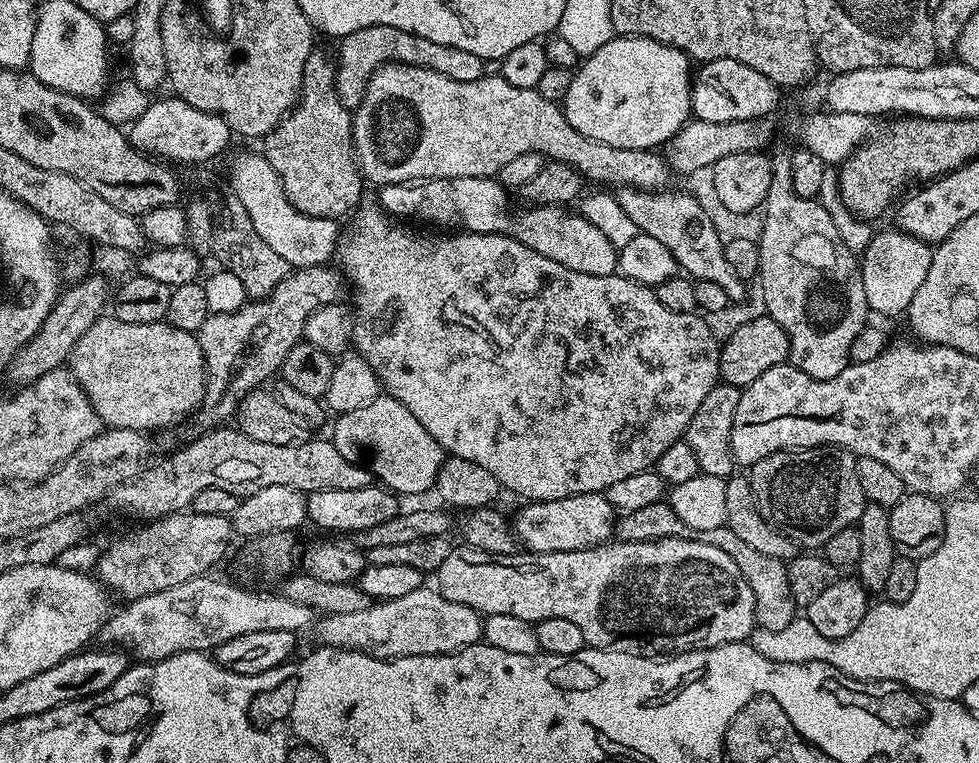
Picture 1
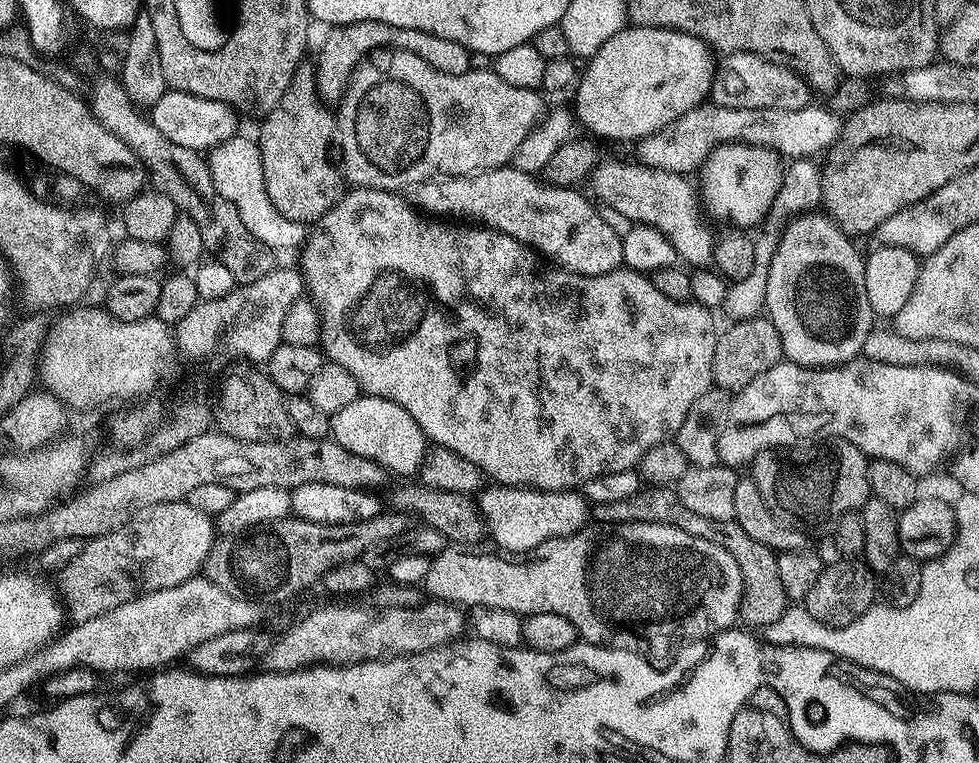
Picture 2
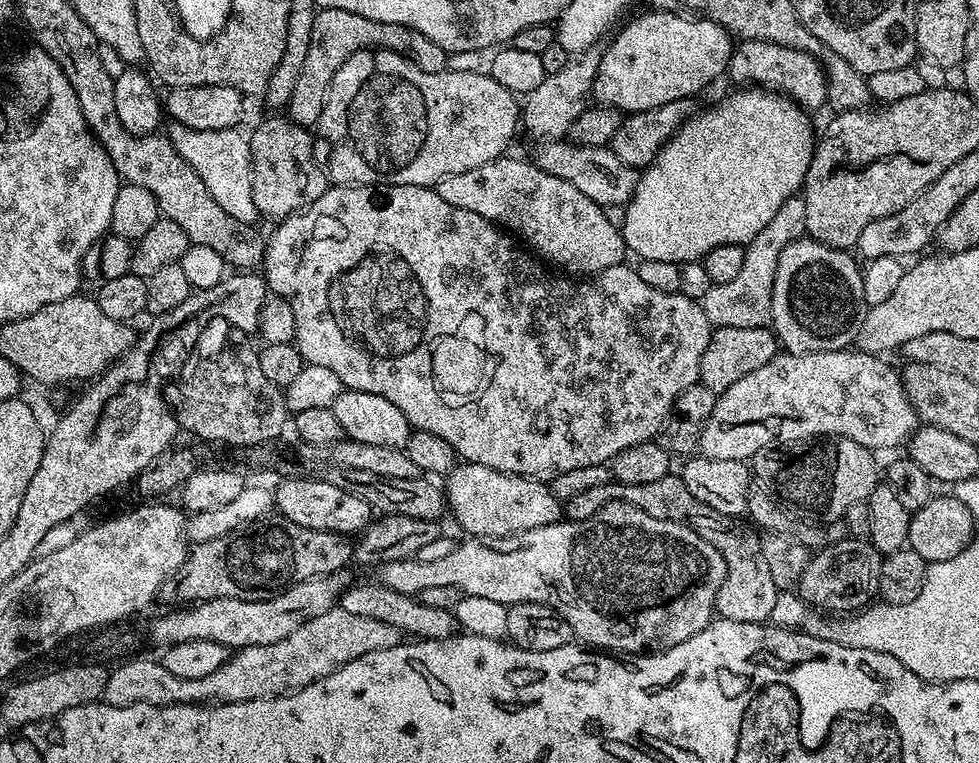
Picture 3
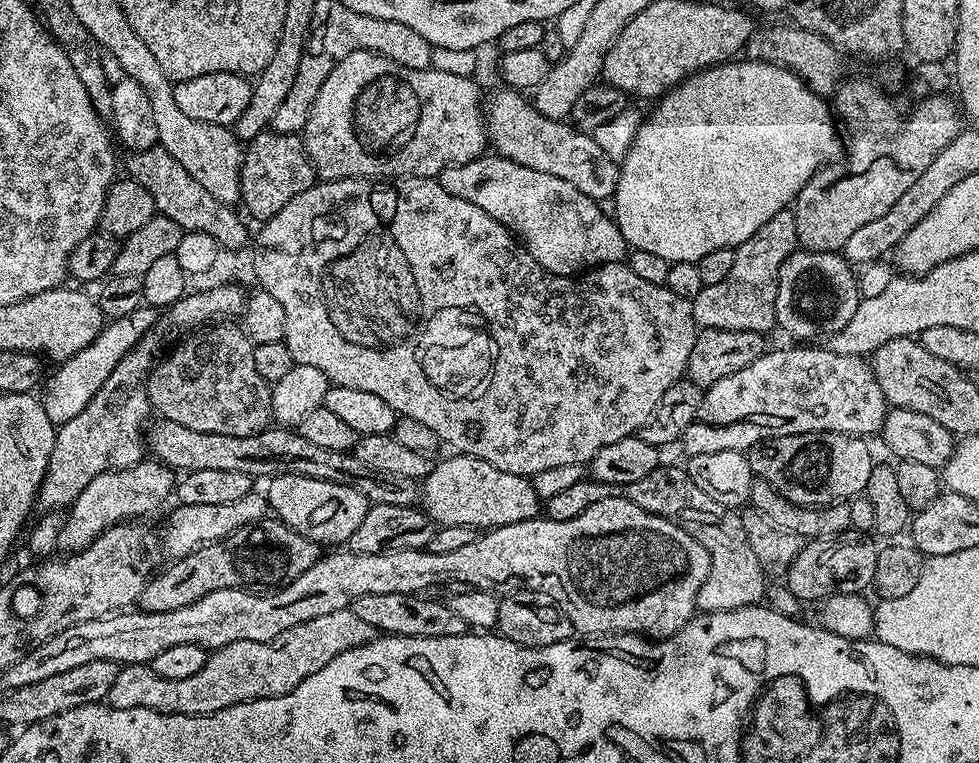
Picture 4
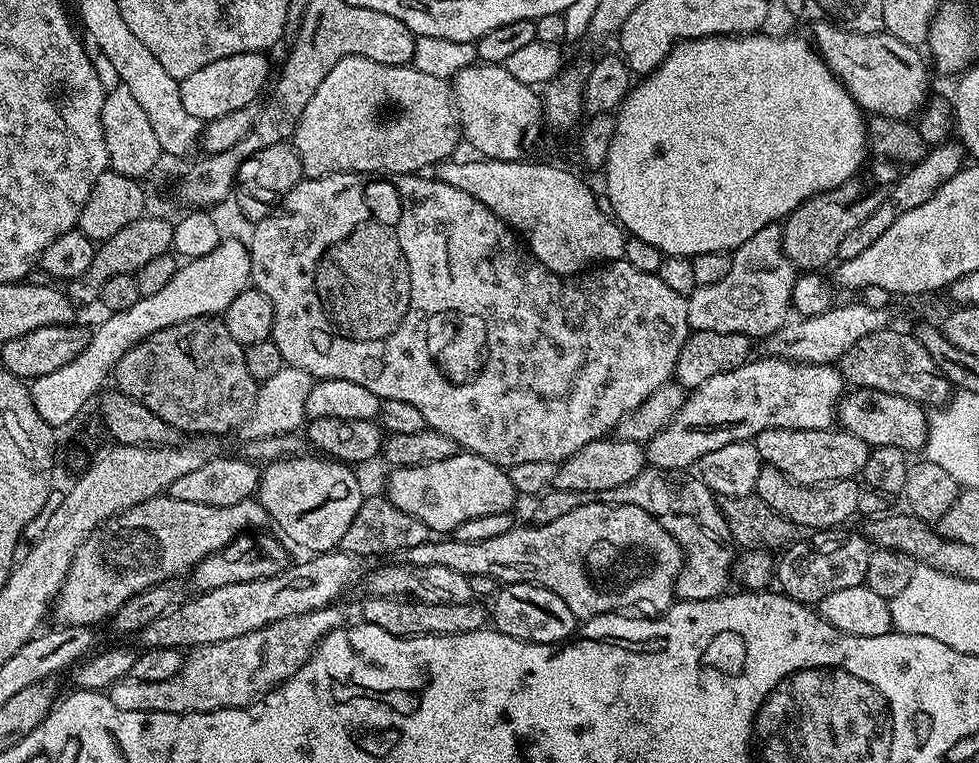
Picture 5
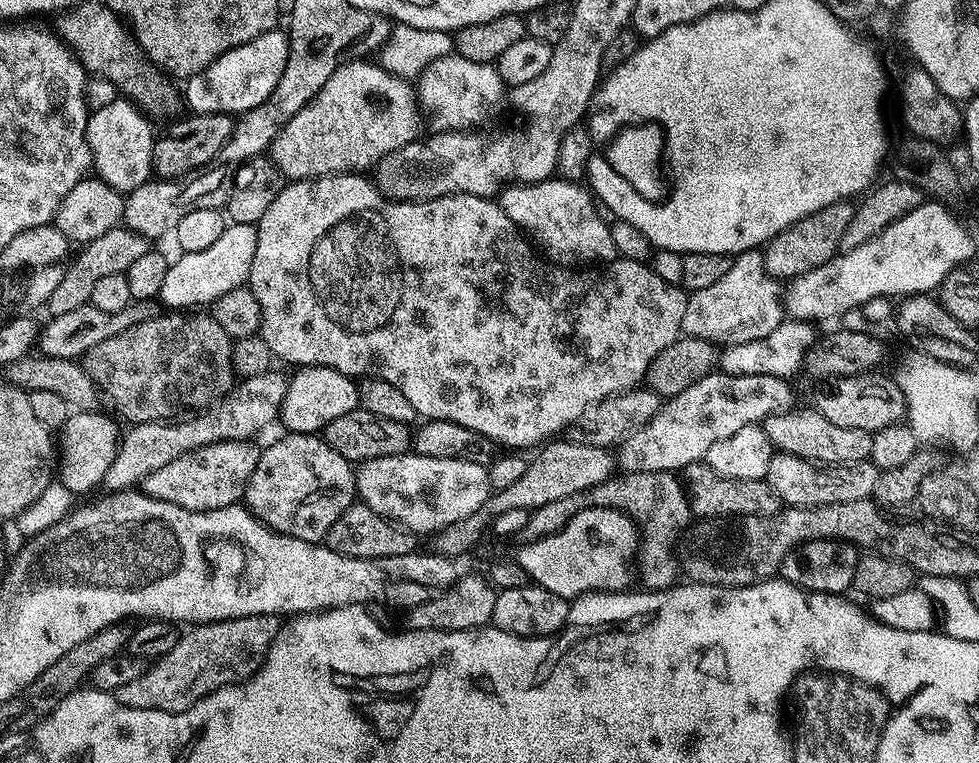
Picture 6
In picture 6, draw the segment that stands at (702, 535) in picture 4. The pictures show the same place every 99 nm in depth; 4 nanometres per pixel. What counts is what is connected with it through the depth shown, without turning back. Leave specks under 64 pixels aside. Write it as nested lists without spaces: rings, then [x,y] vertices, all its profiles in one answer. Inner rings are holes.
[[[621,471],[586,492],[579,492],[570,498],[558,498],[558,502],[550,502],[541,508],[531,509],[526,526],[522,526],[520,531],[519,539],[527,542],[537,540],[539,536],[549,536],[557,532],[574,514],[590,507],[616,508],[636,521],[642,537],[642,547],[638,552],[638,576],[639,579],[641,576],[645,589],[671,588],[677,583],[679,576],[676,575],[679,573],[681,575],[682,572],[678,563],[677,548],[685,535],[684,527],[694,520],[685,485],[677,473]]]

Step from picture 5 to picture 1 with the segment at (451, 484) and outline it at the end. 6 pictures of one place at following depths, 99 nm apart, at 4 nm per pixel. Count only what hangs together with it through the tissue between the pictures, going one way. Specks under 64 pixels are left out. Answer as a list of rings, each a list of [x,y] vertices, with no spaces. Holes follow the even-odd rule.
[[[599,492],[574,494],[570,498],[554,498],[550,502],[533,500],[514,516],[516,538],[529,552],[565,552],[586,550],[607,544],[614,536],[618,513],[605,496]]]

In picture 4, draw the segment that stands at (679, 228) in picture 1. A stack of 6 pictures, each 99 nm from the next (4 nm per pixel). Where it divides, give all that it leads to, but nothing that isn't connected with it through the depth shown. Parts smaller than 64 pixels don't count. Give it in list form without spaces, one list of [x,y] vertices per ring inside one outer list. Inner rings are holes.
[[[512,86],[501,87],[501,92],[496,92],[486,100],[486,136],[494,147],[495,155],[505,156],[507,160],[518,162],[522,166],[530,166],[530,170],[542,170],[542,174],[554,174],[554,178],[562,178],[562,182],[570,182],[570,186],[578,186],[582,194],[599,202],[607,196],[615,197],[620,165],[610,159],[605,152],[594,142],[591,134],[577,130],[571,123],[564,120],[551,120],[543,116],[536,109],[535,103],[524,101],[524,96]]]

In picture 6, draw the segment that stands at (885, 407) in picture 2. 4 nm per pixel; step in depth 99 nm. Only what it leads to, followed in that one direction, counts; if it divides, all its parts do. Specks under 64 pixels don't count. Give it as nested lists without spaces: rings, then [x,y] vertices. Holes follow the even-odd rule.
[[[722,371],[710,373],[706,378],[694,382],[694,386],[689,386],[687,390],[682,390],[682,394],[667,397],[661,403],[658,414],[642,426],[642,430],[634,430],[625,440],[618,445],[618,464],[626,472],[674,472],[679,473],[688,467],[703,461],[706,450],[714,446],[714,442],[722,442],[722,438],[730,438],[742,426],[751,424],[763,425],[767,416],[773,416],[779,412],[791,412],[796,400],[792,393],[791,383],[782,378],[774,378],[766,374],[750,374],[749,376],[735,376]]]

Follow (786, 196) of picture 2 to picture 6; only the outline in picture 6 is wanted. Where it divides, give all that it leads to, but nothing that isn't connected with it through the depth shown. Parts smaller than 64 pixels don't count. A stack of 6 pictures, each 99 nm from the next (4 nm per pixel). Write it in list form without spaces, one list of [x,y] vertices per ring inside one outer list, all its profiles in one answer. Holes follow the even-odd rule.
[[[760,250],[741,252],[733,259],[730,270],[714,282],[714,286],[706,286],[706,290],[688,292],[686,314],[682,314],[681,333],[685,336],[702,338],[717,346],[727,346],[738,342],[754,342],[754,338],[766,338],[770,330],[774,330],[786,319],[786,309],[782,299],[782,284],[776,277],[764,269],[764,253]]]

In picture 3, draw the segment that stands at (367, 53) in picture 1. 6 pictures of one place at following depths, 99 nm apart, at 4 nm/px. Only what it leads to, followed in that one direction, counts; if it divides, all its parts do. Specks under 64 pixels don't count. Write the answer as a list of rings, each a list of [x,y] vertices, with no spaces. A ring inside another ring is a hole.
[[[321,8],[314,18],[314,26],[310,30],[309,54],[302,65],[298,82],[295,83],[294,94],[286,107],[288,119],[307,128],[315,129],[320,123],[322,106],[326,102],[326,94],[330,90],[330,82],[334,74],[338,74],[338,66],[350,58],[350,54],[366,52],[374,48],[385,48],[418,66],[418,70],[426,70],[426,74],[438,74],[448,67],[449,53],[438,46],[438,42],[430,42],[426,34],[418,34],[410,26],[398,26],[394,22],[374,22],[374,18],[362,18],[362,14],[350,14],[350,10],[334,10]]]

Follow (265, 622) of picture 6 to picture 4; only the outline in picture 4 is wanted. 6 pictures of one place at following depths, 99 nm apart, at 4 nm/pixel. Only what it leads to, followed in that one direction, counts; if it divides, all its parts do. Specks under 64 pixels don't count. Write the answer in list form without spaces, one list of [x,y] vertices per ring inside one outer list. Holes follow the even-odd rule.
[[[352,608],[334,610],[334,614],[322,614],[322,618],[298,622],[298,626],[290,626],[290,630],[282,630],[278,638],[266,642],[230,642],[215,649],[206,666],[190,678],[158,678],[148,664],[123,665],[118,678],[114,678],[114,686],[110,686],[107,703],[122,710],[145,708],[162,714],[209,716],[251,700],[290,694],[310,674],[318,674],[326,662],[346,654],[346,650],[369,644],[377,636],[376,628],[358,618]]]

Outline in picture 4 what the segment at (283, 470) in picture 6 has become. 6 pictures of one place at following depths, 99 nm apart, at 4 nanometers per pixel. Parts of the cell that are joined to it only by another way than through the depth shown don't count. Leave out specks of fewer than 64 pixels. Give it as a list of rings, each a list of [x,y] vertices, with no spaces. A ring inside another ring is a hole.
[[[282,474],[267,481],[266,504],[274,511],[275,519],[293,528],[298,534],[310,538],[321,546],[340,546],[358,530],[370,501],[358,490],[342,486],[338,482],[322,482],[318,478],[306,478],[298,474]]]

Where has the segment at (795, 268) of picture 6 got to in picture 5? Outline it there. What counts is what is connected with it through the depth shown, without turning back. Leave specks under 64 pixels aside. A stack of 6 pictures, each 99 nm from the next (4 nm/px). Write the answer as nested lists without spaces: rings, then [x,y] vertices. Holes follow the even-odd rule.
[[[850,179],[842,186],[811,196],[783,221],[784,253],[797,269],[824,270],[828,263],[831,265],[837,259],[838,246],[842,246],[846,234],[851,234],[861,222],[870,218],[870,214],[874,214],[874,210],[880,205],[882,192],[860,179]]]

